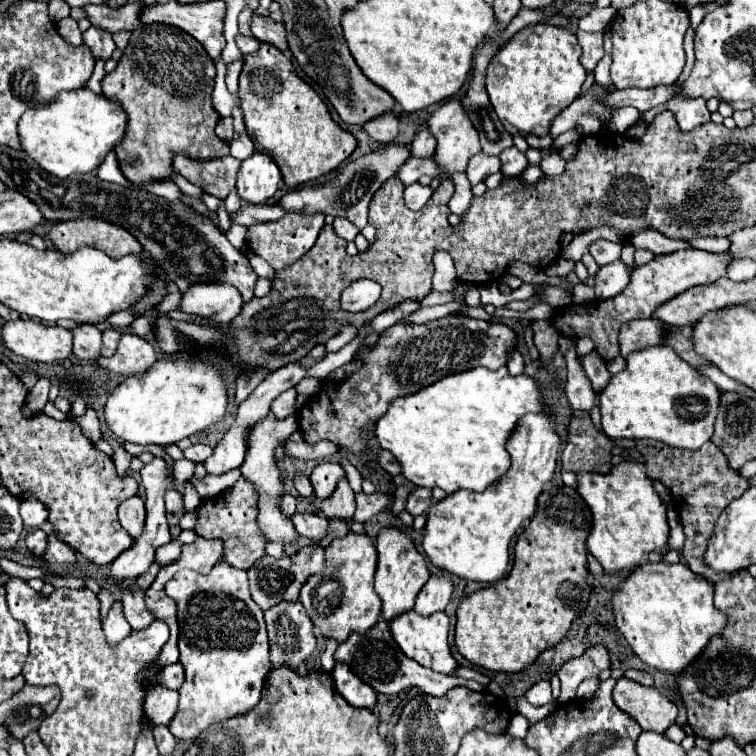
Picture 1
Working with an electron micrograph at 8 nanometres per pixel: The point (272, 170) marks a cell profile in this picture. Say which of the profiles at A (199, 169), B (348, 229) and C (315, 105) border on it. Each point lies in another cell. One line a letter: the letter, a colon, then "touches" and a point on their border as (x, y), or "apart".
A: touches (236, 174)
B: apart
C: touches (273, 161)

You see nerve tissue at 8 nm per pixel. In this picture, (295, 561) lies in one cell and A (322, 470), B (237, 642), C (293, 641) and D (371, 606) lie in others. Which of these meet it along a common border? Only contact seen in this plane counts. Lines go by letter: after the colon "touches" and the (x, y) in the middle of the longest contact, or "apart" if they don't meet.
A: apart
B: touches (251, 594)
C: touches (280, 603)
D: touches (313, 573)

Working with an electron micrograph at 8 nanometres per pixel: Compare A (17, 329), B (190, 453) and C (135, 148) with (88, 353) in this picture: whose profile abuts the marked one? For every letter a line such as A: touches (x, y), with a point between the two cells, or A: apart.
A: touches (72, 340)
B: apart
C: apart

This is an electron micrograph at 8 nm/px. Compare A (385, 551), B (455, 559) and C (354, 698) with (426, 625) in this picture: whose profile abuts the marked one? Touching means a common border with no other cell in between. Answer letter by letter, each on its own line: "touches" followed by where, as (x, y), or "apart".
A: touches (398, 614)
B: apart
C: apart

